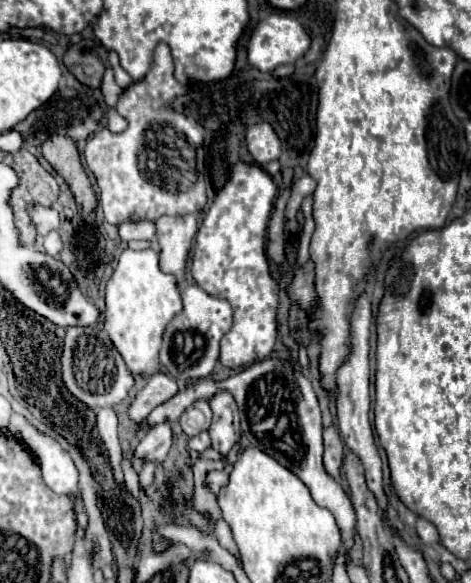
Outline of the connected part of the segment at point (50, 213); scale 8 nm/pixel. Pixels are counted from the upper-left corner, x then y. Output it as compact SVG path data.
M31 203L27 211L29 211L29 217L35 223L39 235L45 235L45 233L57 229L57 225L59 225L59 213L53 207L45 207L41 203Z

